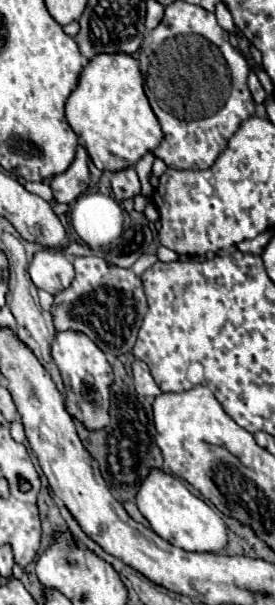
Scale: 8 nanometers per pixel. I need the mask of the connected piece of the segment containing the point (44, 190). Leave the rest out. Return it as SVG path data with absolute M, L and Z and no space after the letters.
M41 181L39 183L25 183L25 189L39 195L39 197L43 197L45 201L51 201L51 197L53 197L49 183L41 183Z

